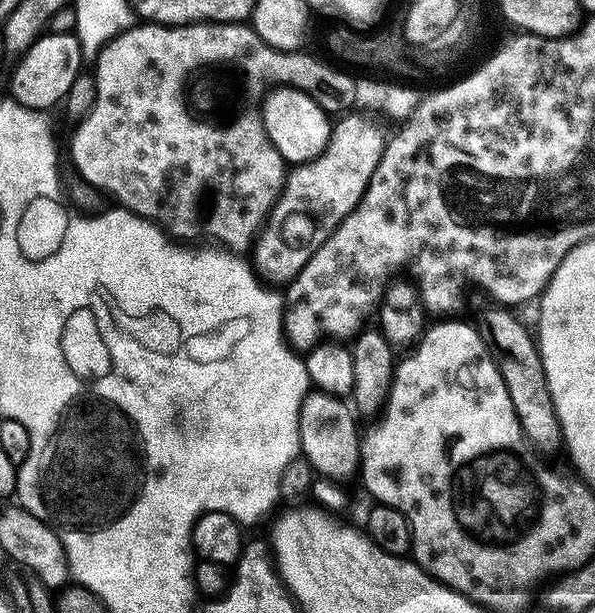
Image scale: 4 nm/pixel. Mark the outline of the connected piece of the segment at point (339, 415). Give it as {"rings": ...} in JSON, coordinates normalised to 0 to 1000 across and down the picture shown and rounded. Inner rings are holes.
{"rings":[[[526,635],[508,653],[504,739],[509,752],[518,752],[538,772],[533,775],[539,781],[578,790],[583,788],[583,780],[600,778],[605,763],[608,708],[607,703],[598,703],[597,680],[600,682],[600,677],[593,664],[576,648],[561,643],[545,643],[538,636]]]}

